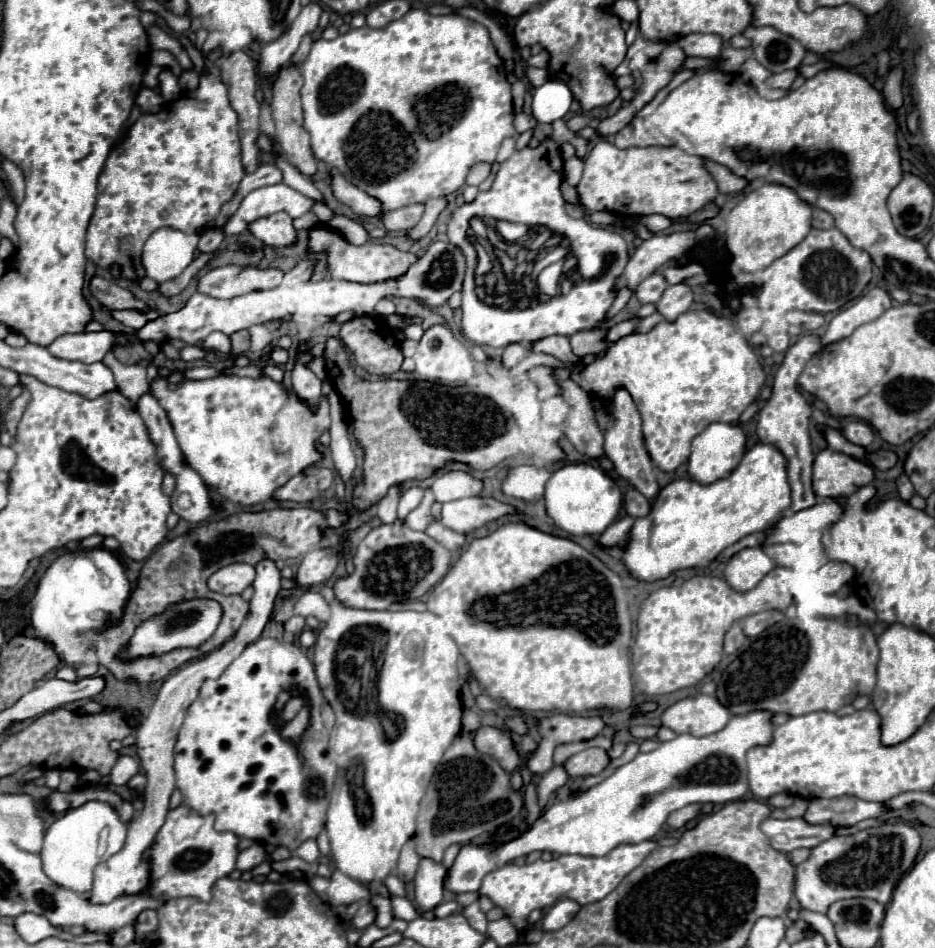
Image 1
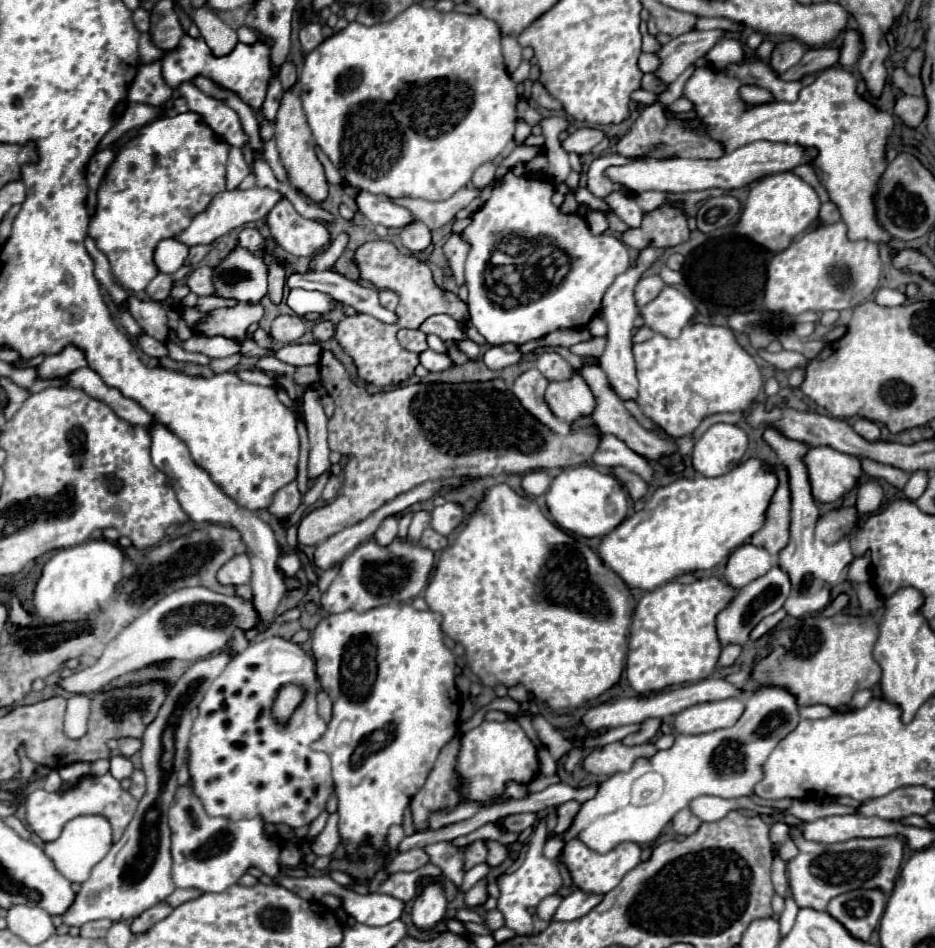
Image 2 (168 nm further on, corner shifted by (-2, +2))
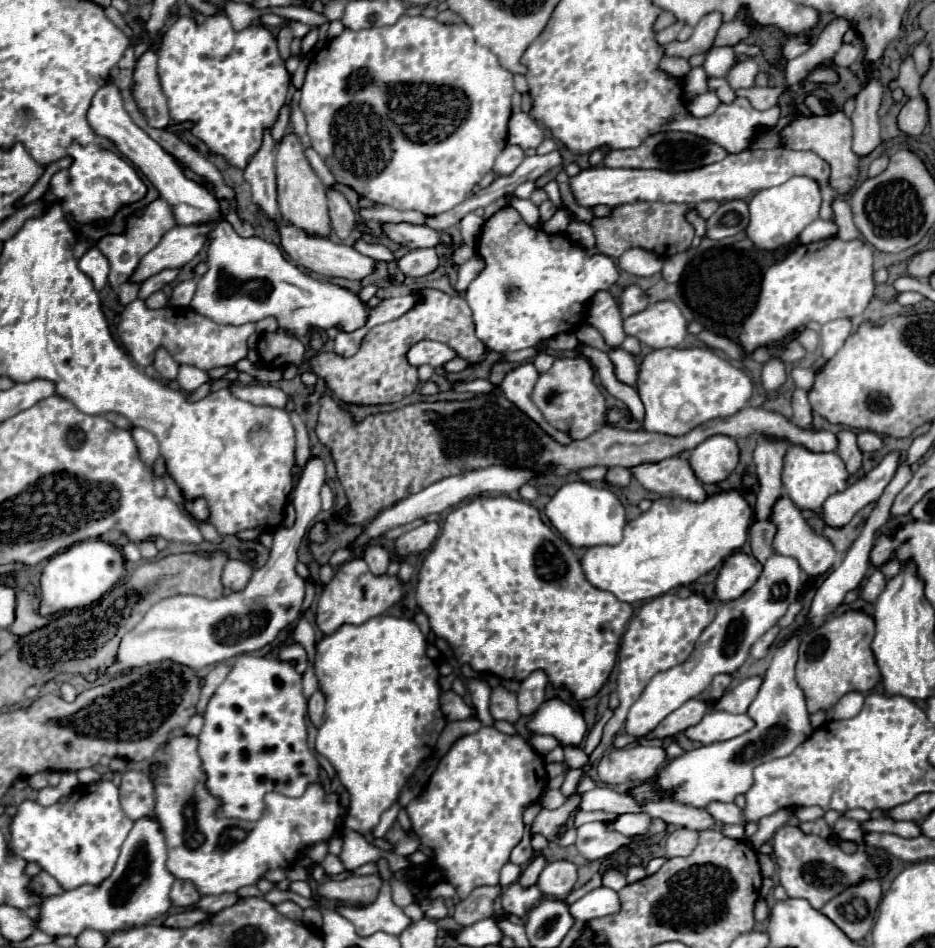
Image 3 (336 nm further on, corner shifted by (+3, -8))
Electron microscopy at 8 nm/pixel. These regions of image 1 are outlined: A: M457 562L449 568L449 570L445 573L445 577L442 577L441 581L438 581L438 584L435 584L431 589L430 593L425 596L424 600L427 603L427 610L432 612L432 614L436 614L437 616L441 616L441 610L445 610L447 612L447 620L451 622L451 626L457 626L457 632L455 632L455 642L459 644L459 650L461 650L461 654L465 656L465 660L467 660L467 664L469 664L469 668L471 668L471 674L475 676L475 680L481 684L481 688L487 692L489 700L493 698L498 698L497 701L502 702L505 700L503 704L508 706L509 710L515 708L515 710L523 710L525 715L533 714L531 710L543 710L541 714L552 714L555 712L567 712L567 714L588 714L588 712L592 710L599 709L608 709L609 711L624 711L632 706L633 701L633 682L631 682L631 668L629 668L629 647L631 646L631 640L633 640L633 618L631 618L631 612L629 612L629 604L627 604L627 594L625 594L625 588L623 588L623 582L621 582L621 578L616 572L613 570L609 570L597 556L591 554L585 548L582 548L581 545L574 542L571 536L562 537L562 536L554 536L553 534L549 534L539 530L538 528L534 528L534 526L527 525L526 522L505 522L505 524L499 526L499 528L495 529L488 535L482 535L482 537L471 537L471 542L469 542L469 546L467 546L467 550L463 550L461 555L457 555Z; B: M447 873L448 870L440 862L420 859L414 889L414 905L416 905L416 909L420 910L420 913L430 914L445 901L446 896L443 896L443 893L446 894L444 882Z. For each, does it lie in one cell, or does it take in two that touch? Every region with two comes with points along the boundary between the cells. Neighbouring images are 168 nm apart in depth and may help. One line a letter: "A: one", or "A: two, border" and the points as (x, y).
A: one
B: one

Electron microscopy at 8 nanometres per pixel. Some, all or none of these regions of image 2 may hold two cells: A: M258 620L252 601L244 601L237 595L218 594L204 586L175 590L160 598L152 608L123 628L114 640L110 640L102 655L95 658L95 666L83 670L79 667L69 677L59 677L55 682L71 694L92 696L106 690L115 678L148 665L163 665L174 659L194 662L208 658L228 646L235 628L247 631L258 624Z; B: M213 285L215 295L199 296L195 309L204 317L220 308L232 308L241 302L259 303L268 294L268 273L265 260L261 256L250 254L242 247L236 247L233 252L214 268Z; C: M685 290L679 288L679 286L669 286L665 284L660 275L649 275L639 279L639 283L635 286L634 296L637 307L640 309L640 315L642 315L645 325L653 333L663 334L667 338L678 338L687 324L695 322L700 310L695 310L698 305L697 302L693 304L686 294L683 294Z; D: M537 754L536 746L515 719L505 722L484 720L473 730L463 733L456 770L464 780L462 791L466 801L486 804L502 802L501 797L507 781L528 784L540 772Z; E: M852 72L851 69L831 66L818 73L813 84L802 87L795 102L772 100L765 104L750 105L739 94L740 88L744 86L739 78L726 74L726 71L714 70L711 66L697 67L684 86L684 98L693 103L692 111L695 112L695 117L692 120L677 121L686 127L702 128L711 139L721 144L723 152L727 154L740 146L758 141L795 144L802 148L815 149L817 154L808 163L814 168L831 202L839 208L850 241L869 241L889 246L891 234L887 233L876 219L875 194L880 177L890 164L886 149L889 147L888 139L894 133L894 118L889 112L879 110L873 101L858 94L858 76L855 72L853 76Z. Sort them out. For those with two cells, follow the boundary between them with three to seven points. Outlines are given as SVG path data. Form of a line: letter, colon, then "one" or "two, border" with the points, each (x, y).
A: one
B: two, border (215, 295), (233, 297), (239, 303)
C: two, border (665, 286), (653, 299), (640, 309)
D: one
E: one

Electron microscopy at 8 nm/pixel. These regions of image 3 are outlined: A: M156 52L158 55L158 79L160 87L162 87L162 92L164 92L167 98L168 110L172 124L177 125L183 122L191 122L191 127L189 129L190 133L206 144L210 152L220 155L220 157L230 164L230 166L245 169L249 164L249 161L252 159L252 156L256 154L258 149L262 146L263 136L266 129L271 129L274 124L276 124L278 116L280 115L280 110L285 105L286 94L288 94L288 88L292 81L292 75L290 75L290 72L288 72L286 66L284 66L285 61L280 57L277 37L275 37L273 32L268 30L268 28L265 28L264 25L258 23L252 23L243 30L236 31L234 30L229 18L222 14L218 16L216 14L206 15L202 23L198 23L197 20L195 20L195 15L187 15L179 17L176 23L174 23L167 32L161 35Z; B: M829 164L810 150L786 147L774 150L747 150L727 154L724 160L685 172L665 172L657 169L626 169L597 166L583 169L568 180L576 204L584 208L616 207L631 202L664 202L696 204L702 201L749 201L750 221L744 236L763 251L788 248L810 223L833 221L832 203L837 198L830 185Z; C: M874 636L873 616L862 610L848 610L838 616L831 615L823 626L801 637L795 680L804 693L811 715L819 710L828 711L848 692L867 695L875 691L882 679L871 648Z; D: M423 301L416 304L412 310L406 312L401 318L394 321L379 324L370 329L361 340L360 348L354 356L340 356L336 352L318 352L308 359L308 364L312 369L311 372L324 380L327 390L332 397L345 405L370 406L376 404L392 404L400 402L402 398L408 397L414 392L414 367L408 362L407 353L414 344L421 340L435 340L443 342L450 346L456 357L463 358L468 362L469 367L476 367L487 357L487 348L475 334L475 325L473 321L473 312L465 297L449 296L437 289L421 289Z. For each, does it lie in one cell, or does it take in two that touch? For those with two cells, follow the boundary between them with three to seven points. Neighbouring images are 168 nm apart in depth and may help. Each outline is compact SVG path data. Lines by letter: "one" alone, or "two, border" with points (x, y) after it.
A: one
B: two, border (748, 200), (760, 189), (778, 185), (794, 175), (808, 175), (820, 188), (820, 219)
C: one
D: one

